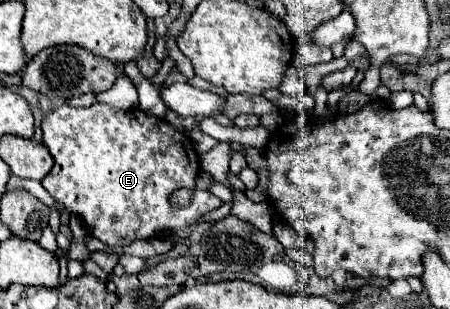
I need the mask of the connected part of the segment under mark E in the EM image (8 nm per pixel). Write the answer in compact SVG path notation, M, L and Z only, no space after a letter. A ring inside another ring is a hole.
M62 104L42 120L44 146L54 158L54 168L42 180L44 190L60 204L64 204L72 214L80 218L86 226L88 234L98 238L110 248L128 246L134 240L160 238L170 232L182 230L198 222L206 212L222 206L222 200L214 196L210 190L200 190L196 186L198 176L198 156L188 138L188 148L184 146L184 136L172 128L166 120L146 116L144 112L132 110L116 110L106 104L92 104L90 108L74 108L70 104ZM186 188L192 190L188 206L174 206L170 202L172 192Z

